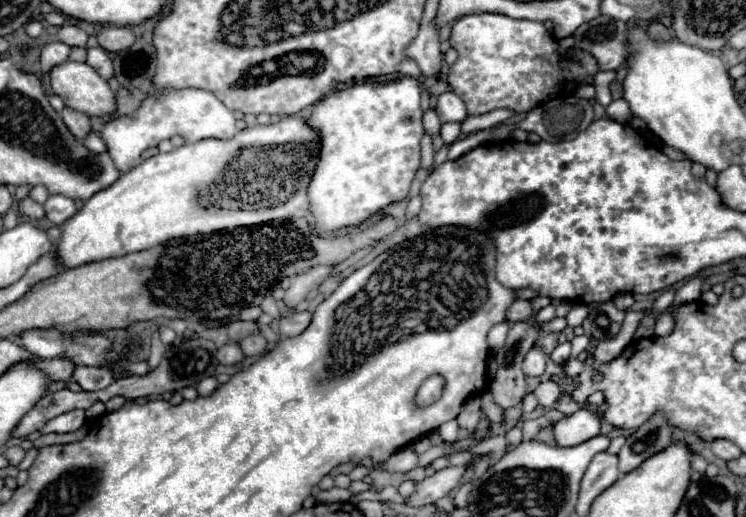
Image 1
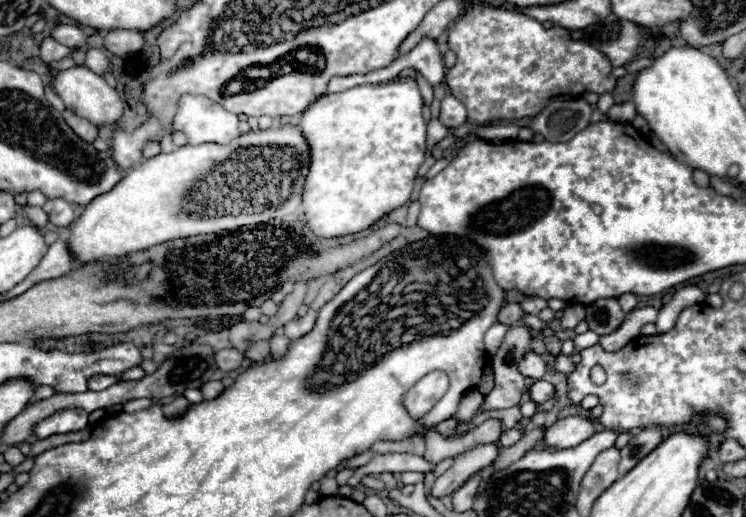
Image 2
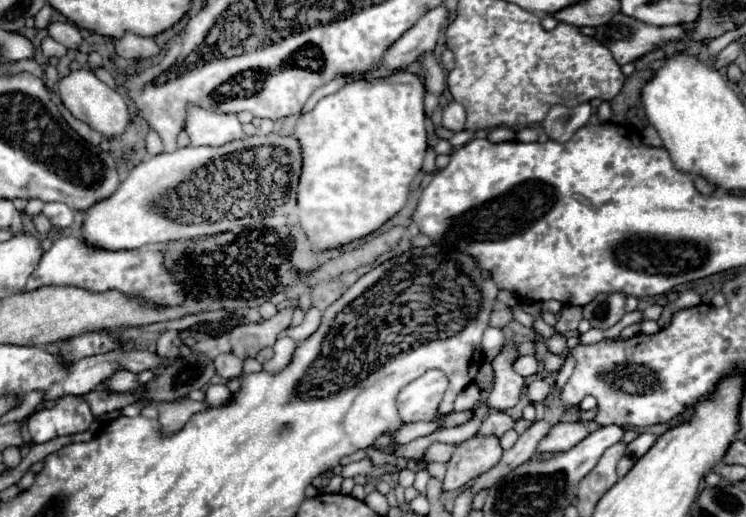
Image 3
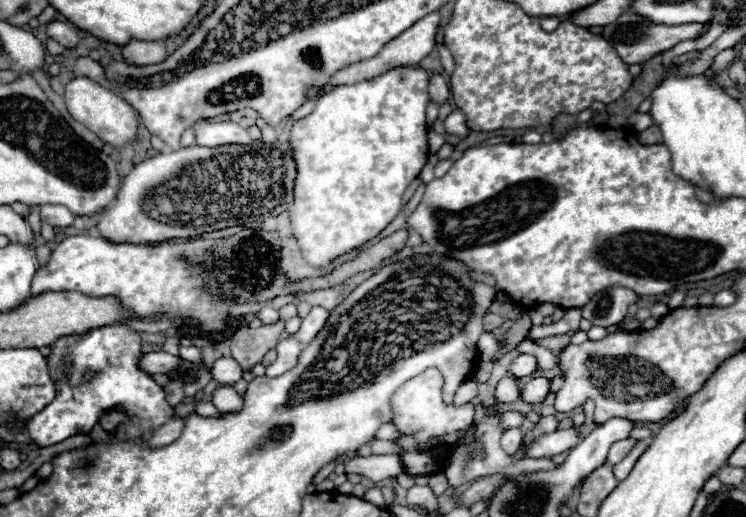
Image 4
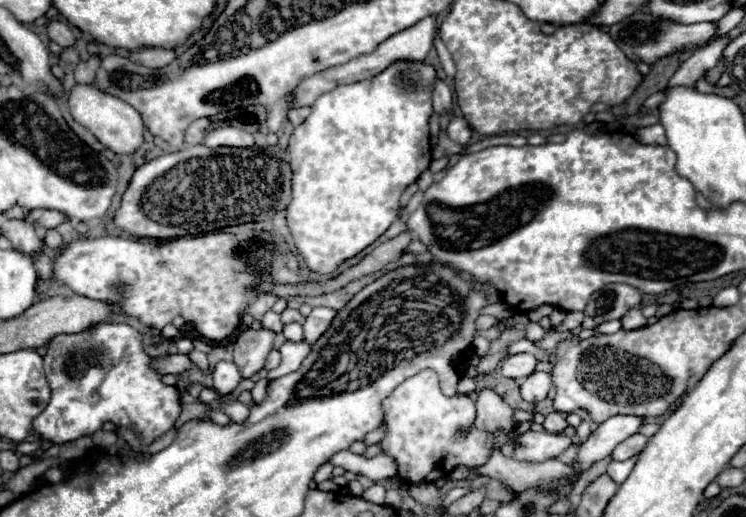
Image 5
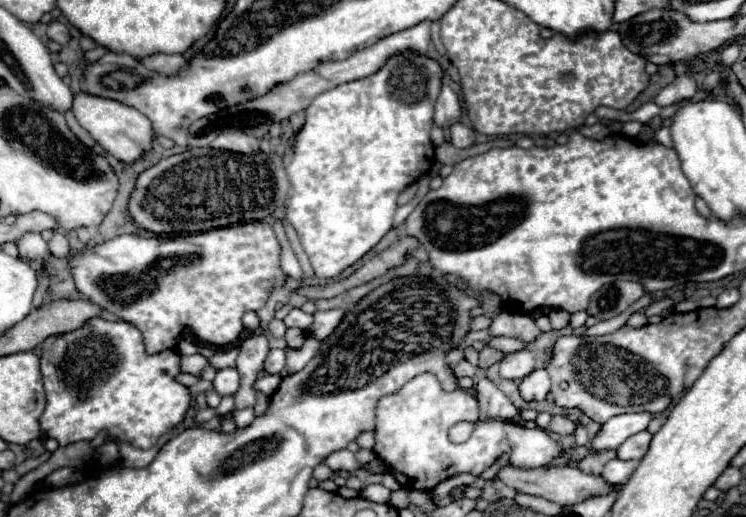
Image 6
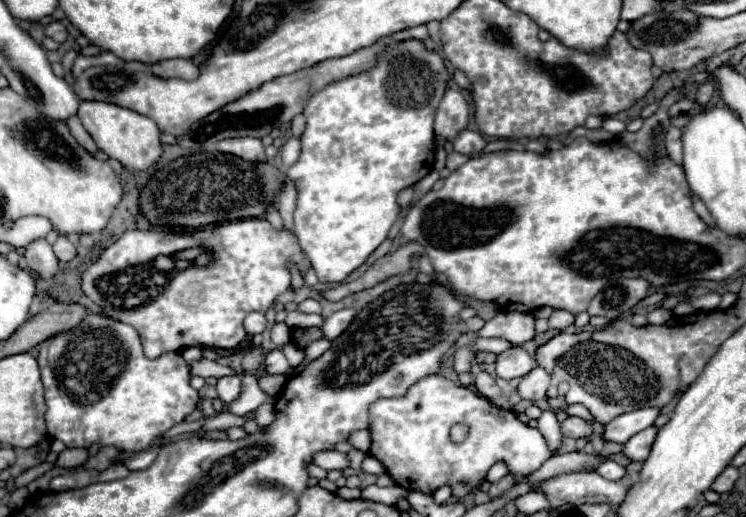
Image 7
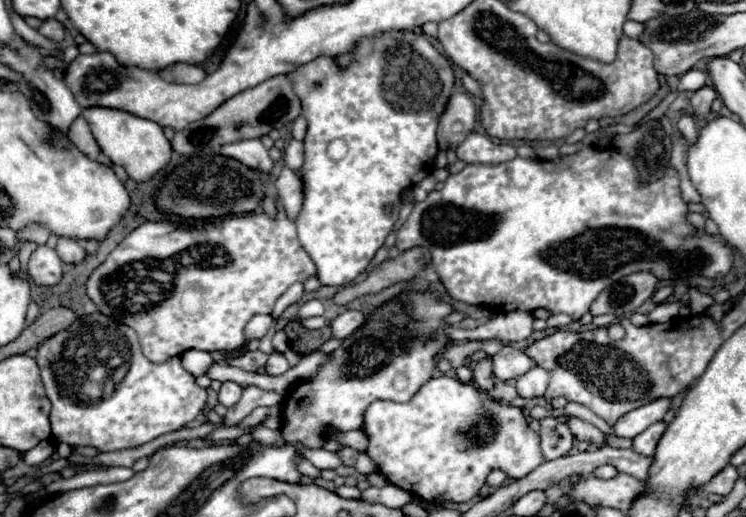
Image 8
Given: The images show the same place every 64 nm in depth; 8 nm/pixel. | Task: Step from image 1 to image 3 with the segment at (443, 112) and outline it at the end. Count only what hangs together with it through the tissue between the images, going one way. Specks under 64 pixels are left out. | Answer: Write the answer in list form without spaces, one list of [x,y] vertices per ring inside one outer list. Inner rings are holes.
[[[450,102],[444,108],[444,120],[442,126],[452,130],[452,132],[462,132],[464,130],[464,120],[466,120],[466,112],[458,102]]]

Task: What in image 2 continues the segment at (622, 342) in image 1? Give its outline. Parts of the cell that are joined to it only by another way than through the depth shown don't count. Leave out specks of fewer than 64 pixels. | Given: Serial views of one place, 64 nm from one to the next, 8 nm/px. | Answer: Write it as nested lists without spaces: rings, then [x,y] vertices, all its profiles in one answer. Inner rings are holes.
[[[644,306],[644,308],[636,308],[630,314],[626,314],[624,324],[608,336],[600,338],[600,344],[604,346],[604,350],[618,350],[622,346],[626,346],[628,342],[632,342],[636,336],[640,336],[640,328],[646,322],[654,322],[658,316],[658,310],[652,306]]]

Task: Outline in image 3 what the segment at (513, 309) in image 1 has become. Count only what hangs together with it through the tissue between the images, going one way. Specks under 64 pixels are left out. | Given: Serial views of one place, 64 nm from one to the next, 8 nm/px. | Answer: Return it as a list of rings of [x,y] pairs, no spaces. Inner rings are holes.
[[[502,308],[502,310],[494,310],[490,316],[490,326],[492,328],[504,328],[508,322],[512,320],[512,312]]]

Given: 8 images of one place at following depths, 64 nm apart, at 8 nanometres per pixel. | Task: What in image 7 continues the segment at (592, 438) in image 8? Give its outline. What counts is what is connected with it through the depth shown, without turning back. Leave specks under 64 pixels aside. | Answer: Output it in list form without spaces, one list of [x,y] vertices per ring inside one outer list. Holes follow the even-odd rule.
[[[568,416],[562,420],[562,432],[564,432],[564,436],[584,438],[584,440],[590,440],[594,436],[592,424],[588,424],[586,420],[576,418],[576,416]]]

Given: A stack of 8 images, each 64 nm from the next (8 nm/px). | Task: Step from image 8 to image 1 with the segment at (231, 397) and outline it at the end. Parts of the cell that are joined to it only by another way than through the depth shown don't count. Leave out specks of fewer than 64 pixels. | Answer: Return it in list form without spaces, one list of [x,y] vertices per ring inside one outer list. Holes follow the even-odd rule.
[[[224,344],[224,346],[218,350],[216,358],[218,358],[218,362],[220,362],[222,366],[234,366],[234,364],[242,362],[244,356],[242,356],[242,350],[240,350],[238,344]]]

